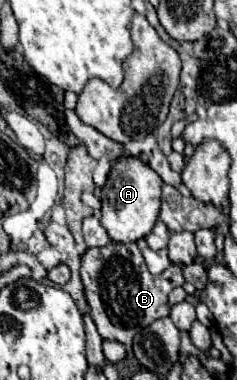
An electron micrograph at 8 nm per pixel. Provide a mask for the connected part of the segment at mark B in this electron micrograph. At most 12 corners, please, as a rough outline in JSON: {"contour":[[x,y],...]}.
{"contour":[[109,242],[81,258],[103,340],[131,344],[169,316],[183,286],[171,264],[153,276],[137,244]]}

